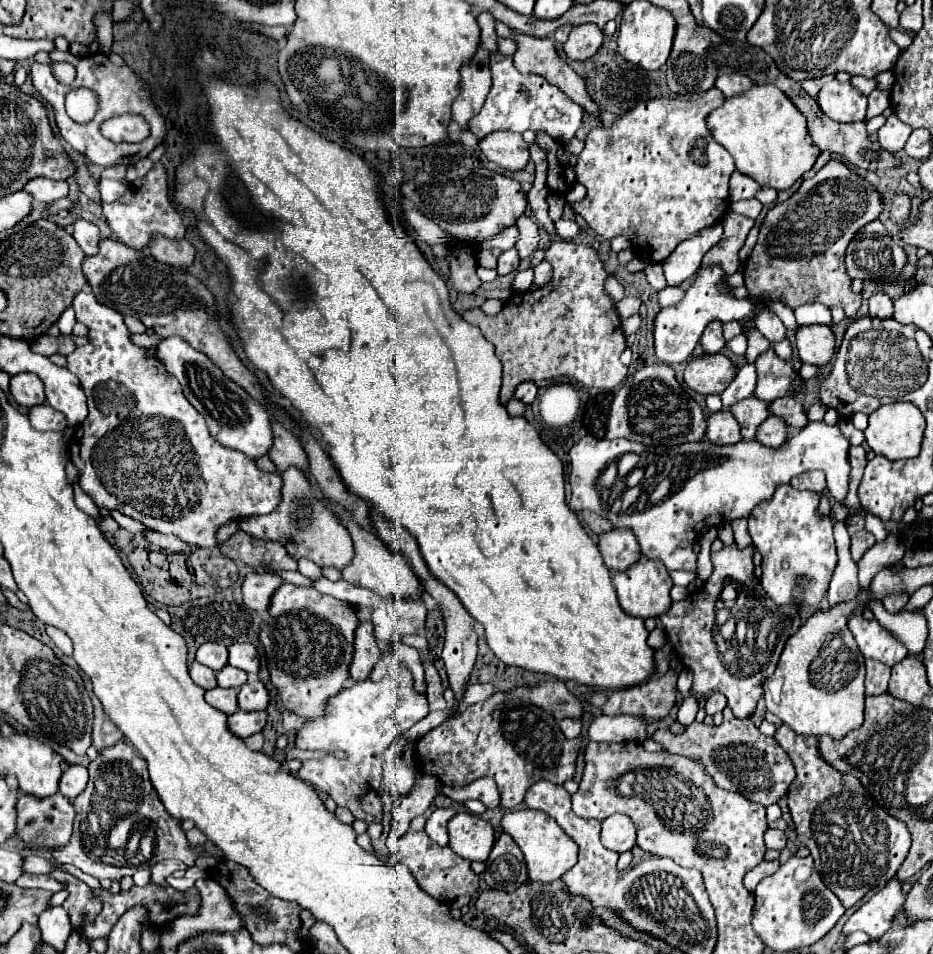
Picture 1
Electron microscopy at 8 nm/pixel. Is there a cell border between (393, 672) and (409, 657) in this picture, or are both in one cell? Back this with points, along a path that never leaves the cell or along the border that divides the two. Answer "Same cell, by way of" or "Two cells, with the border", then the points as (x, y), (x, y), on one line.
Two cells, with the border (395, 642), (396, 658), (400, 658), (400, 662), (412, 672), (415, 691), (419, 695), (425, 695)

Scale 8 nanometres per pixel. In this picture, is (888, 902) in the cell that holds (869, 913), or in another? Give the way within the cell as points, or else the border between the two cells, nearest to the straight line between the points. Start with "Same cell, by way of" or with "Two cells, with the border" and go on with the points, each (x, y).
Same cell, by way of (877, 903)

